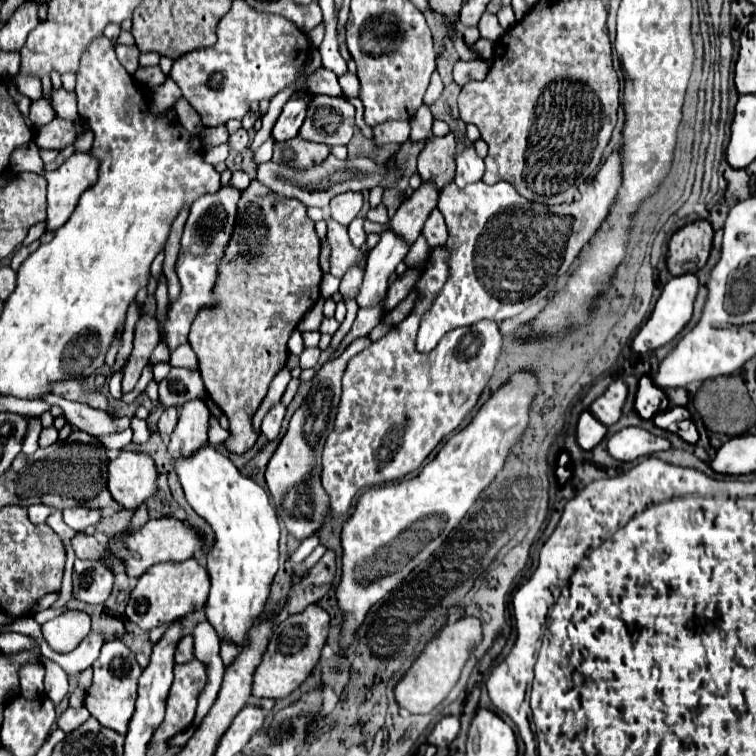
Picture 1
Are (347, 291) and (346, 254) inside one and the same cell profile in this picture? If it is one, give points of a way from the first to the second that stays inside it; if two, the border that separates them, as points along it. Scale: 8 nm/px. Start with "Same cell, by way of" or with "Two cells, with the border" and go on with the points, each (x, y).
Two cells, with the border (341, 278), (344, 277), (344, 275), (348, 272), (348, 269), (350, 269), (350, 267), (353, 267), (355, 264), (361, 265), (363, 263), (366, 263)

